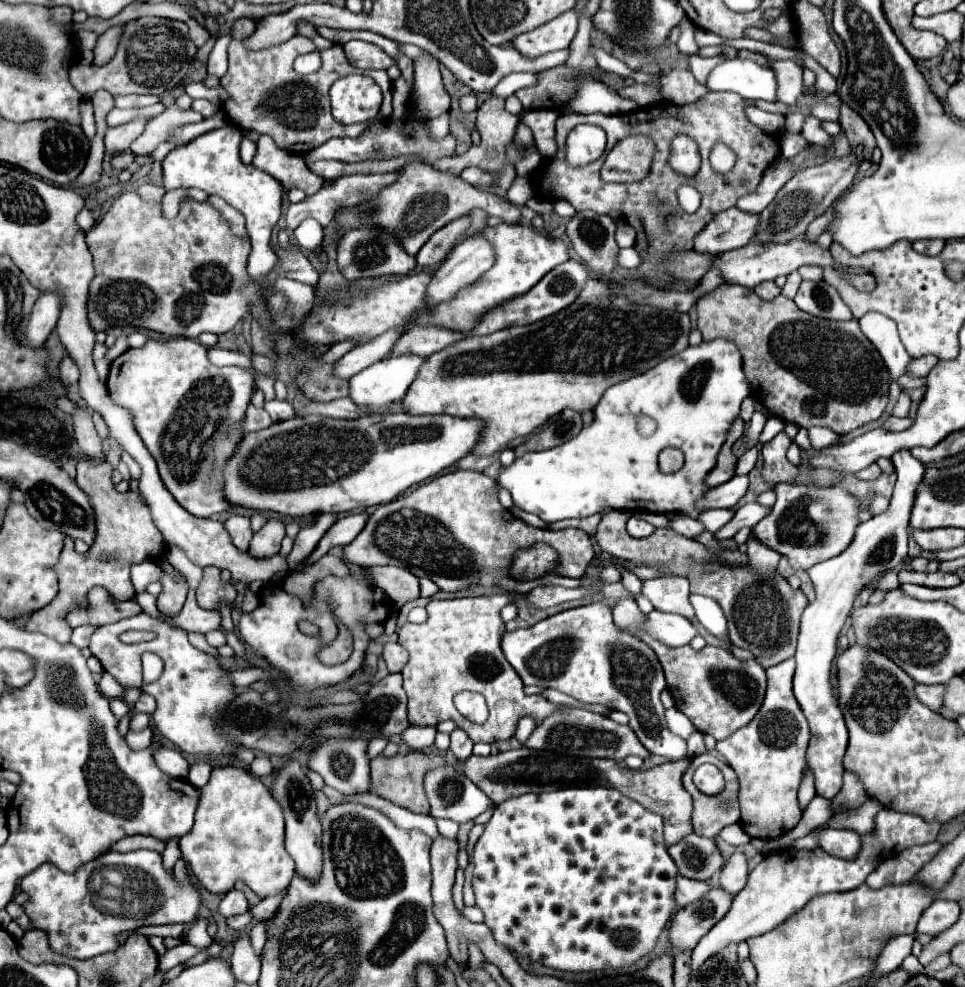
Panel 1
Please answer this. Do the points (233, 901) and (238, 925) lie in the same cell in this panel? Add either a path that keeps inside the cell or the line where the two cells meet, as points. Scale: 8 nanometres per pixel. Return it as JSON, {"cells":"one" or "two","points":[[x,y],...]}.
{"cells":"two","points":[[227,918],[237,916],[240,914],[245,914],[245,912],[248,912],[250,908]]}

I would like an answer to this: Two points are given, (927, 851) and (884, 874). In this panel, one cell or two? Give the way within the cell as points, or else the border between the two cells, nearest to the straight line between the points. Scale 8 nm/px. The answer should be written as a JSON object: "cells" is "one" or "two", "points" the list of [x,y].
{"cells":"one","points":[[913,852]]}

